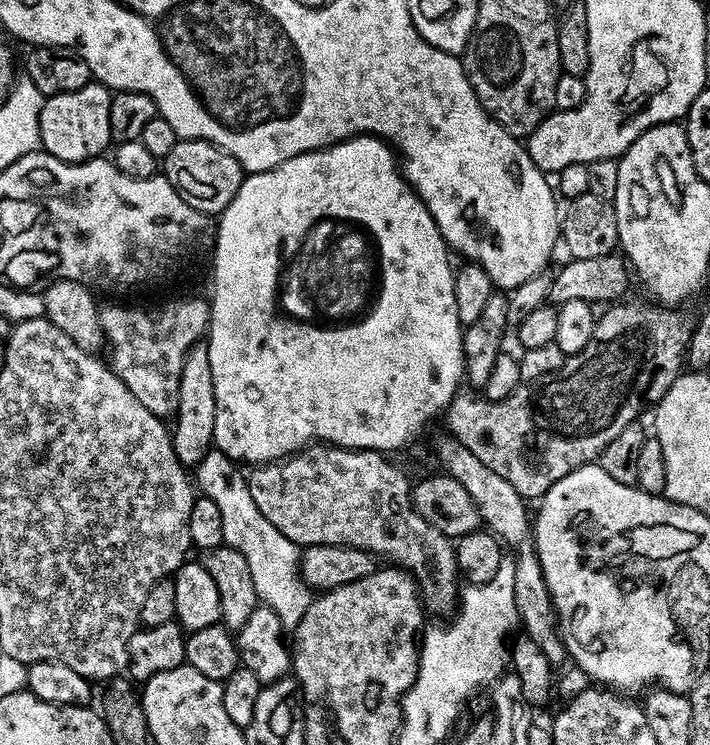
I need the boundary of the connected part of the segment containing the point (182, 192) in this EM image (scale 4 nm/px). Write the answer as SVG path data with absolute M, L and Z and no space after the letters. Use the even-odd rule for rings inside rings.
M177 139L174 150L170 150L170 154L166 154L162 158L162 175L168 179L170 186L174 186L174 190L178 190L178 194L194 210L219 214L224 211L226 206L230 206L234 194L238 194L238 186L242 186L246 173L243 164L239 164L233 156L226 154L226 150L219 148L211 140Z

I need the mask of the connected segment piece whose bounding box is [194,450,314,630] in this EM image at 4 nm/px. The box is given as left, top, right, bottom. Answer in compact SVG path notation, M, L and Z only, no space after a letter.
M211 450L194 467L195 487L198 489L199 495L210 498L210 502L217 504L218 511L222 514L224 544L238 550L238 554L242 554L242 558L246 558L246 563L250 565L250 575L254 578L257 601L265 608L272 608L274 614L278 614L284 629L295 630L298 622L302 622L302 614L306 614L306 610L314 599L308 583L300 575L301 549L294 542L290 542L290 538L286 538L286 534L282 534L282 530L278 530L278 526L274 526L274 522L266 522L262 510L258 510L258 506L254 506L254 498L250 498L247 475L243 471L240 473L240 468L241 465L237 461L231 460L226 454Z

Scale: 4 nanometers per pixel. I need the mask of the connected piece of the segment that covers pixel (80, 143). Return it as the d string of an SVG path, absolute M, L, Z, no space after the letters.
M89 82L82 90L45 99L40 115L40 143L43 151L67 164L82 164L103 157L113 143L110 134L110 102L113 93L99 82Z

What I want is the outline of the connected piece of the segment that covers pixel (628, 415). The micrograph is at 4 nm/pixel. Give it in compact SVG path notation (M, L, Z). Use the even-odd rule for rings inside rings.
M647 302L648 304L624 303L613 303L603 309L605 310L604 313L599 313L590 342L587 342L580 353L574 353L574 355L567 357L564 364L557 369L553 376L543 376L528 383L521 382L509 396L501 400L488 400L483 394L472 394L476 396L457 394L451 404L448 405L446 409L446 417L448 416L447 431L455 436L457 440L460 440L462 446L466 446L466 450L470 450L470 454L474 454L474 458L478 458L478 462L490 466L490 470L494 470L494 474L502 474L502 478L506 478L506 482L510 482L510 486L514 486L514 490L518 490L518 494L524 497L525 501L532 502L532 499L535 501L537 498L543 498L550 490L550 486L554 486L554 482L558 482L558 478L570 474L574 469L580 468L584 464L599 461L602 450L606 450L606 442L614 439L621 432L622 426L633 423L639 417L636 415L639 414L640 407L644 404L644 395L647 394L648 388L649 401L661 400L666 394L666 390L670 390L670 386L676 381L676 377L681 375L682 369L686 364L688 343L692 337L692 329L694 327L690 316L688 320L687 314L680 312L684 310L676 306L665 306L659 302Z

